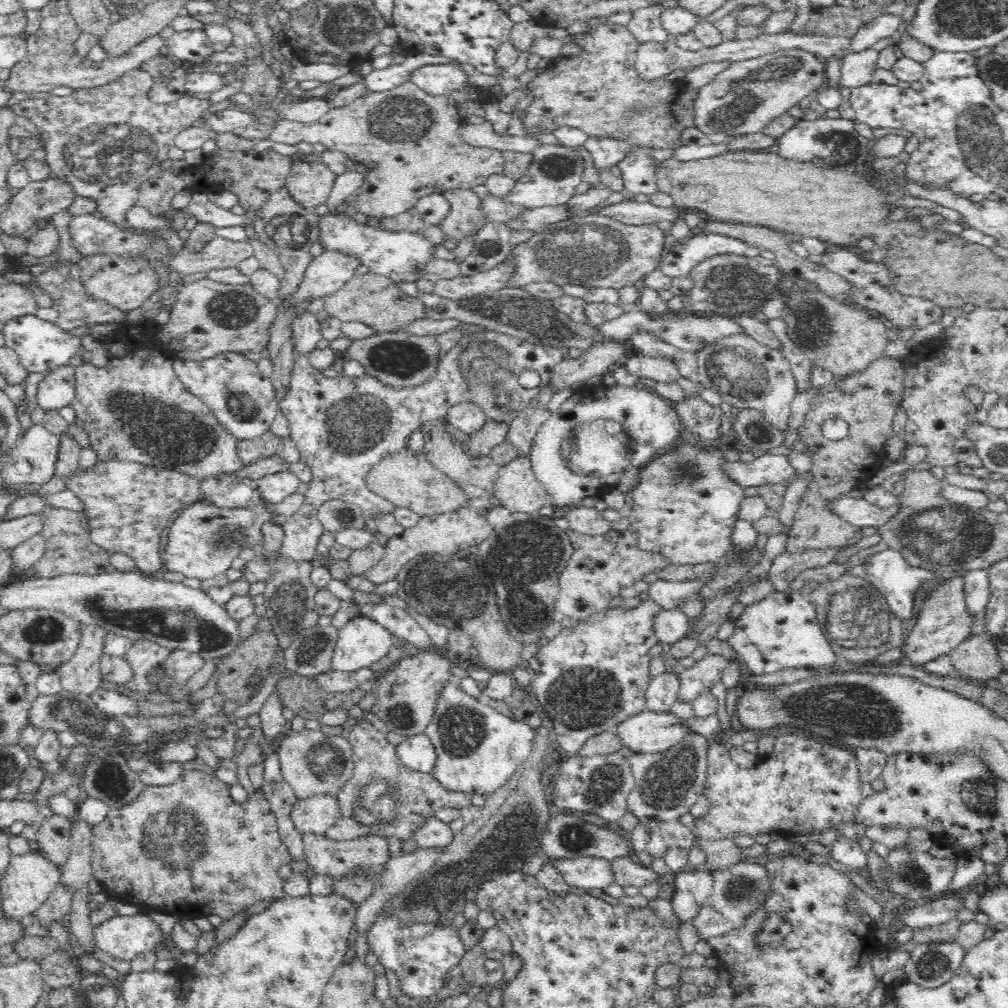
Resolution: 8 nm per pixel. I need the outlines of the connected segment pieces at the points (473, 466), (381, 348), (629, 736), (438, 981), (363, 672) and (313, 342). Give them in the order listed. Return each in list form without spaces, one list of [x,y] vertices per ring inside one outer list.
[[[430,420],[420,428],[423,433],[425,447],[423,453],[432,467],[444,472],[454,479],[462,490],[468,495],[468,508],[460,508],[444,514],[423,516],[418,524],[412,528],[404,529],[402,534],[388,539],[385,543],[383,557],[369,568],[363,575],[374,585],[392,581],[399,570],[408,562],[426,552],[438,552],[438,554],[454,554],[466,551],[470,546],[481,544],[493,531],[492,525],[486,520],[487,512],[492,508],[490,498],[494,492],[494,479],[500,472],[500,466],[489,456],[472,458],[463,451],[461,445],[452,440],[451,434],[446,428],[446,420]]]
[[[405,331],[379,332],[374,335],[362,337],[361,339],[352,340],[351,346],[342,356],[348,359],[357,360],[365,370],[365,374],[372,376],[384,384],[390,384],[392,388],[410,388],[430,382],[436,374],[440,355],[439,344],[434,335],[419,335]]]
[[[648,710],[624,720],[617,728],[613,729],[613,732],[620,740],[619,744],[634,753],[664,752],[674,743],[682,740],[686,732],[690,732],[688,728],[680,724],[680,720],[671,712],[651,712]]]
[[[378,914],[374,924],[367,930],[369,951],[376,954],[378,962],[386,969],[395,972],[399,980],[399,987],[404,995],[414,998],[431,998],[441,989],[443,976],[453,966],[456,966],[465,955],[467,950],[459,936],[459,929],[453,924],[448,928],[440,928],[427,925],[415,925],[408,927],[387,914]]]
[[[364,668],[357,672],[344,673],[339,671],[324,672],[313,678],[318,689],[328,693],[350,693],[367,681],[374,680],[374,672],[370,668]]]
[[[307,311],[300,314],[292,323],[293,355],[295,358],[309,355],[318,348],[318,340],[322,338],[321,323],[317,316]]]

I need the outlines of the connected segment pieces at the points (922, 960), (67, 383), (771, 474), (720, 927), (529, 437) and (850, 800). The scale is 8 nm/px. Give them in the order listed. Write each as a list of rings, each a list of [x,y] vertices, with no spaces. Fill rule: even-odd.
[[[955,941],[932,942],[916,945],[909,953],[903,968],[907,980],[936,988],[956,976],[966,956],[966,949]]]
[[[66,364],[50,371],[37,388],[36,404],[44,411],[68,406],[75,395],[75,367]]]
[[[765,453],[753,462],[724,462],[722,472],[742,488],[759,487],[760,484],[790,482],[796,470],[786,455]]]
[[[746,860],[713,872],[713,889],[699,912],[693,917],[699,939],[728,935],[764,906],[768,894],[772,894],[772,876],[763,861]]]
[[[535,405],[523,408],[507,423],[505,440],[519,455],[529,456],[538,429],[551,415],[547,408]]]
[[[797,732],[778,736],[773,752],[762,757],[752,768],[740,768],[722,744],[709,748],[708,778],[704,795],[710,804],[707,813],[694,818],[692,832],[699,839],[733,839],[734,836],[758,836],[784,832],[796,839],[804,839],[810,832],[822,833],[831,827],[852,822],[851,816],[864,800],[855,754],[846,749],[799,736]]]

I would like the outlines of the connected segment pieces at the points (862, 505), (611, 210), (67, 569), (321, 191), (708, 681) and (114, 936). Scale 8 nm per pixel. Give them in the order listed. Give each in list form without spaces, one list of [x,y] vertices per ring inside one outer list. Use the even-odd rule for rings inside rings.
[[[844,496],[844,498],[836,500],[836,502],[832,502],[830,507],[832,507],[832,511],[836,511],[844,520],[860,528],[884,526],[900,512],[899,502],[889,507],[880,507],[872,504],[864,497]]]
[[[631,197],[619,204],[612,204],[604,208],[596,210],[596,212],[588,212],[587,215],[610,216],[615,220],[620,220],[625,224],[634,224],[636,226],[646,224],[656,224],[656,222],[672,222],[683,218],[685,211],[677,208],[659,208],[652,206],[647,199],[636,199]]]
[[[46,505],[40,513],[46,515],[42,535],[48,541],[46,552],[36,564],[33,572],[42,578],[56,578],[62,575],[97,575],[116,572],[110,562],[110,553],[90,538],[90,525],[84,510],[67,509]]]
[[[300,161],[291,167],[285,187],[296,203],[306,211],[313,211],[319,205],[326,203],[336,177],[324,163]]]
[[[707,655],[696,660],[679,675],[678,700],[686,704],[694,703],[704,690],[711,690],[721,681],[722,671],[726,671],[728,666],[728,661],[717,655]]]
[[[119,915],[93,928],[95,942],[103,953],[130,962],[147,951],[161,948],[165,939],[160,926],[148,915]]]

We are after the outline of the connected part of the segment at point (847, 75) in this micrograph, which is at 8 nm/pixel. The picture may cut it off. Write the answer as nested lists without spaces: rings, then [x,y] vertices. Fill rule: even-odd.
[[[868,48],[848,53],[840,65],[839,84],[841,87],[856,88],[868,84],[877,67],[878,51]]]

